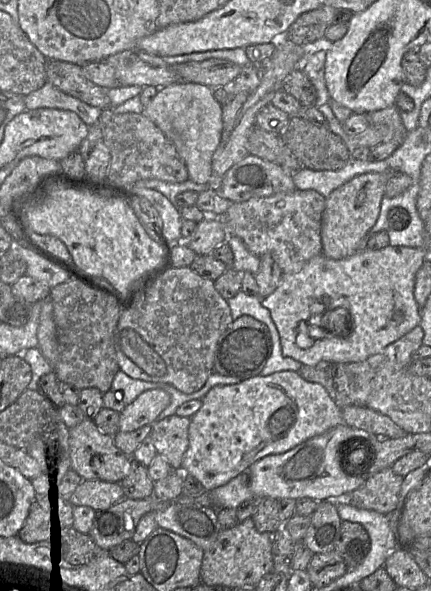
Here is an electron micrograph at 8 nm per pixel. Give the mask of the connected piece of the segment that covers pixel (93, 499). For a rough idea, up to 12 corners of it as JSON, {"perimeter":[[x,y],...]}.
{"perimeter":[[85,480],[72,498],[96,511],[125,498],[120,482]]}

